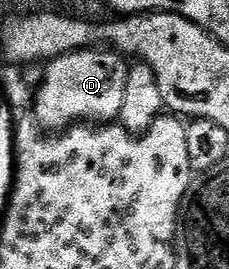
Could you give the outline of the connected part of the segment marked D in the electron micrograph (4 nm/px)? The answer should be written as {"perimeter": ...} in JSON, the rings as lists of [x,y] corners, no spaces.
{"perimeter":[[[110,48],[78,50],[46,63],[43,82],[34,91],[34,119],[47,132],[62,132],[76,124],[111,124],[125,104],[129,62]]]}

